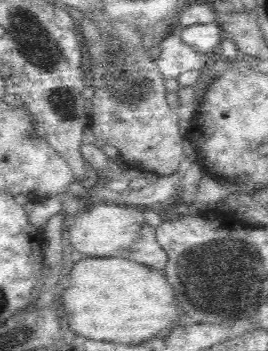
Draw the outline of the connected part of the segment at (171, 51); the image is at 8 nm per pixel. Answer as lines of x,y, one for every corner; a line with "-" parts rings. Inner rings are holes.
177,25
160,43
160,55
155,61
165,79
178,79
183,72
192,69
203,71
210,56
188,46
180,37
180,30
182,26

